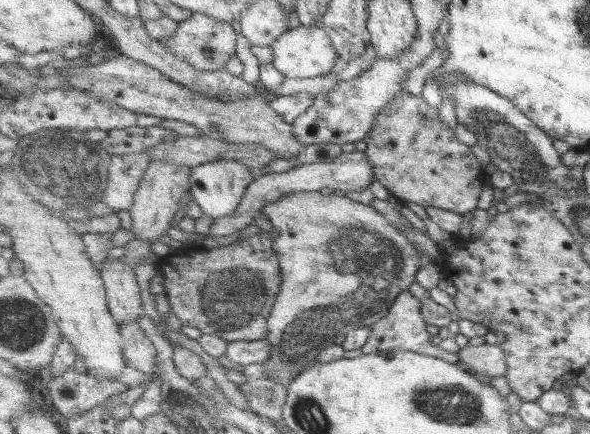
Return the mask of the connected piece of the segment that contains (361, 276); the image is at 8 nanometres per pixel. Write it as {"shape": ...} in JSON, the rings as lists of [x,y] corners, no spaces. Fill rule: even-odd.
{"shape":[[[310,191],[310,192],[292,192],[288,196],[284,196],[282,200],[266,204],[265,212],[262,217],[267,217],[271,223],[276,227],[276,230],[280,232],[274,233],[275,246],[278,250],[280,257],[280,269],[283,270],[284,283],[280,295],[277,297],[277,302],[275,308],[272,310],[272,315],[270,316],[268,327],[269,334],[267,340],[270,340],[274,345],[273,356],[267,361],[266,365],[269,369],[269,374],[273,377],[273,380],[280,382],[281,384],[290,385],[292,381],[288,379],[288,369],[286,363],[288,363],[288,357],[282,357],[282,347],[286,345],[286,333],[288,333],[288,325],[292,325],[296,319],[300,319],[308,309],[316,309],[316,307],[330,307],[333,305],[335,309],[344,313],[345,315],[351,315],[355,317],[358,312],[359,305],[361,303],[371,303],[372,305],[384,305],[384,313],[389,313],[388,309],[393,308],[392,301],[396,301],[397,297],[400,297],[401,293],[404,293],[405,290],[412,289],[412,286],[417,282],[417,277],[419,276],[420,270],[423,269],[423,261],[421,260],[421,251],[416,247],[416,244],[407,236],[402,233],[395,225],[392,225],[392,222],[385,216],[380,213],[376,208],[370,205],[364,205],[364,203],[358,203],[350,197],[340,197],[340,195],[324,195],[320,191]]]}

